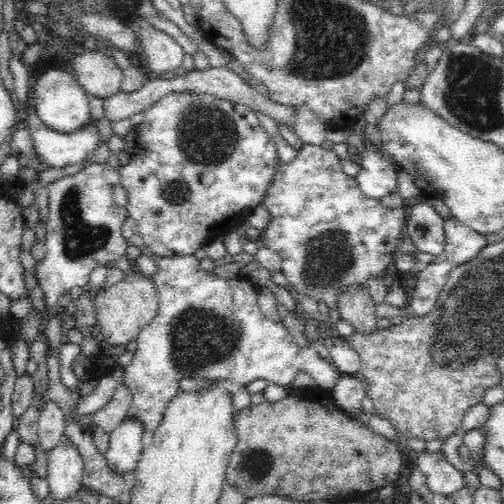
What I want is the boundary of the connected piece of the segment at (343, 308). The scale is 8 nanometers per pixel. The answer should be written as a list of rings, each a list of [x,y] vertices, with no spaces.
[[[352,285],[340,291],[337,310],[342,319],[354,326],[356,333],[370,334],[379,329],[374,315],[376,305],[367,285]]]

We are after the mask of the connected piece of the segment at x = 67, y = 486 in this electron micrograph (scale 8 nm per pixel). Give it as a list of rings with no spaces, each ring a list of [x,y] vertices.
[[[68,438],[56,445],[47,456],[49,494],[54,502],[68,500],[82,490],[84,459],[78,447]]]

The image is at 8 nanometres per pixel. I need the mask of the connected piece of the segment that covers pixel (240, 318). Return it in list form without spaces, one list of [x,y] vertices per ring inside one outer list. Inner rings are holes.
[[[130,232],[132,240],[126,242],[139,248],[142,255],[152,256],[159,270],[152,276],[159,300],[156,316],[150,324],[142,328],[135,338],[138,348],[129,365],[125,366],[123,380],[118,388],[127,388],[132,393],[132,402],[126,413],[126,418],[139,420],[147,437],[160,426],[165,408],[172,398],[180,392],[182,378],[206,378],[206,380],[230,380],[233,386],[248,385],[253,380],[266,380],[267,383],[278,386],[291,386],[296,372],[307,372],[324,390],[331,389],[337,380],[343,376],[338,372],[332,361],[321,357],[316,350],[299,348],[293,343],[282,321],[266,317],[256,303],[261,287],[244,277],[224,279],[214,272],[202,271],[200,261],[194,255],[173,256],[164,259],[156,257],[138,238],[136,232]]]

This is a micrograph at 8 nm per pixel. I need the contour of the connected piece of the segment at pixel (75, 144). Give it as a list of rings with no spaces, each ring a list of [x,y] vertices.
[[[28,104],[28,106],[25,107],[27,113],[25,120],[28,120],[28,131],[32,136],[36,155],[38,155],[38,159],[40,159],[40,163],[44,163],[44,165],[46,165],[46,168],[66,168],[66,166],[74,166],[74,164],[78,164],[78,162],[84,161],[86,156],[90,156],[90,154],[97,150],[101,143],[106,142],[101,141],[97,124],[85,125],[82,129],[72,133],[60,133],[44,126],[44,124],[41,123],[41,120],[37,117],[36,112],[32,106]]]

